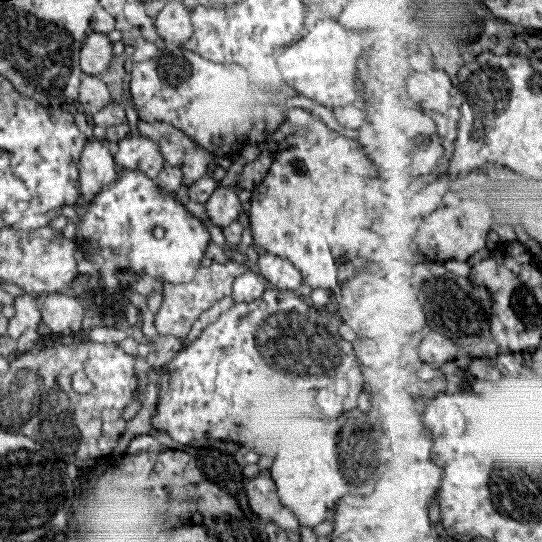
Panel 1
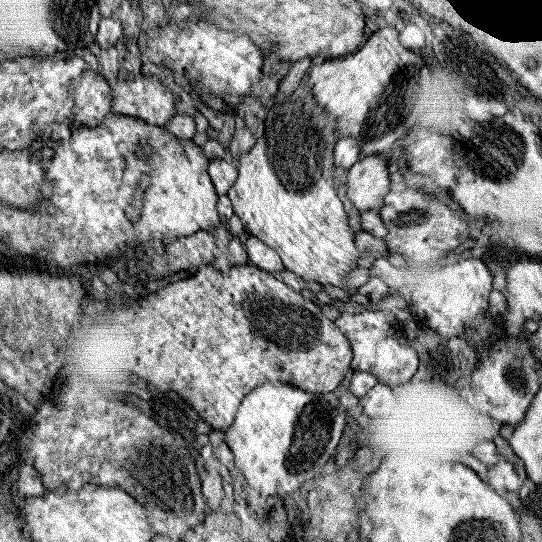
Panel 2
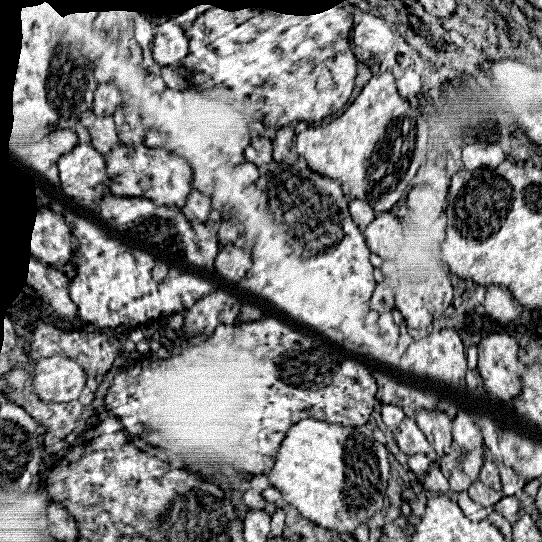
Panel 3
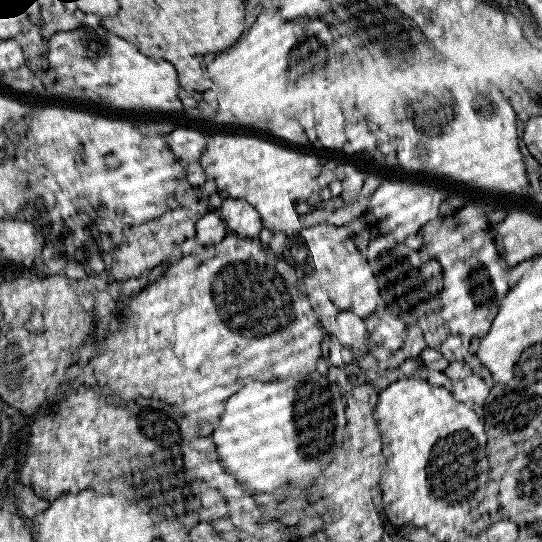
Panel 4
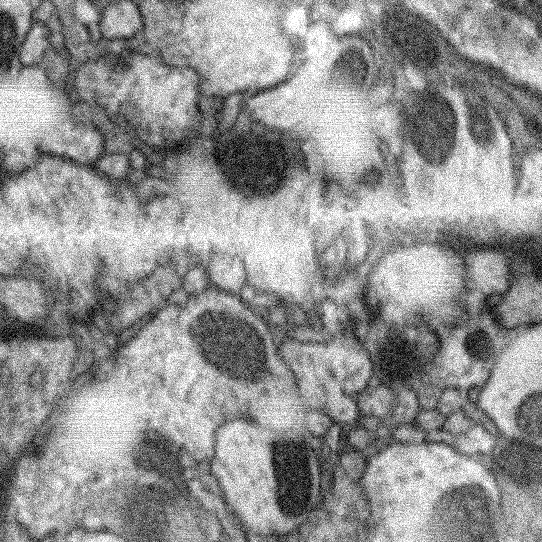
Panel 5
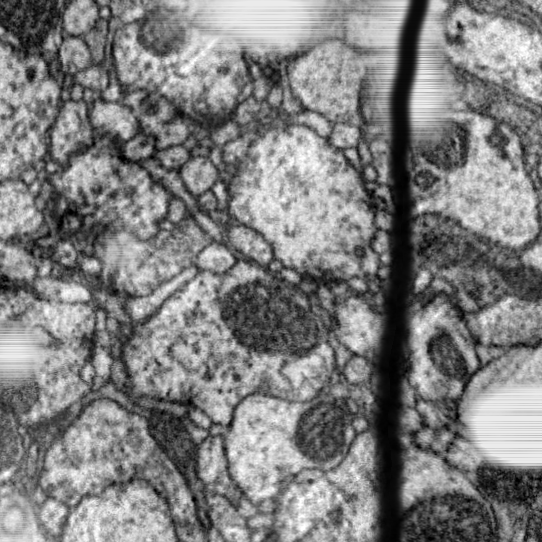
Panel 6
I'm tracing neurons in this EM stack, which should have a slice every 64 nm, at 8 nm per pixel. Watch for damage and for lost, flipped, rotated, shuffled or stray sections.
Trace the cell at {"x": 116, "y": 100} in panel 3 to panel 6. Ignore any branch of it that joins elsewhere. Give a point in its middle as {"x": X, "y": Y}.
{"x": 75, "y": 56}

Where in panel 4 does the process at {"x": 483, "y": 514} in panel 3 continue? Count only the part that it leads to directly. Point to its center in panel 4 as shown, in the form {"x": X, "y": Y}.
{"x": 412, "y": 368}

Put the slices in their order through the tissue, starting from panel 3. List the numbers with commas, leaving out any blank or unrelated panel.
3, 2, 5, 4, 1, 6

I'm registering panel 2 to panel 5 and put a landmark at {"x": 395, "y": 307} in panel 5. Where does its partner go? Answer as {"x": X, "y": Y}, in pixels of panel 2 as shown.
{"x": 440, "y": 317}

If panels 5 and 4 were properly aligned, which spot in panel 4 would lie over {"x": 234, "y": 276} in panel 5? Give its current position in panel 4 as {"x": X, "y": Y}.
{"x": 250, "y": 220}

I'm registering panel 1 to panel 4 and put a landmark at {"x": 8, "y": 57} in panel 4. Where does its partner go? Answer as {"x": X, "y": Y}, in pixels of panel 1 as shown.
{"x": 92, "y": 90}

